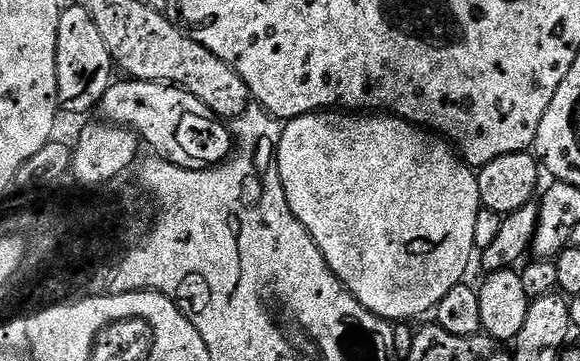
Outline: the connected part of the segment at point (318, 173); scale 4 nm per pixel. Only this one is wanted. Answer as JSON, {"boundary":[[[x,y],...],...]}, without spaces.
{"boundary":[[[334,110],[309,112],[289,121],[283,127],[278,143],[278,173],[292,214],[296,214],[304,230],[308,230],[320,254],[324,254],[324,262],[328,262],[328,266],[334,271],[334,277],[372,314],[397,322],[410,320],[413,316],[422,316],[425,312],[433,313],[444,294],[448,294],[448,290],[452,290],[457,284],[463,283],[465,276],[462,275],[470,264],[470,255],[475,255],[476,252],[476,218],[483,207],[475,169],[471,168],[445,139],[431,134],[419,125],[411,124],[409,120],[399,120],[393,114],[339,114]]]}

